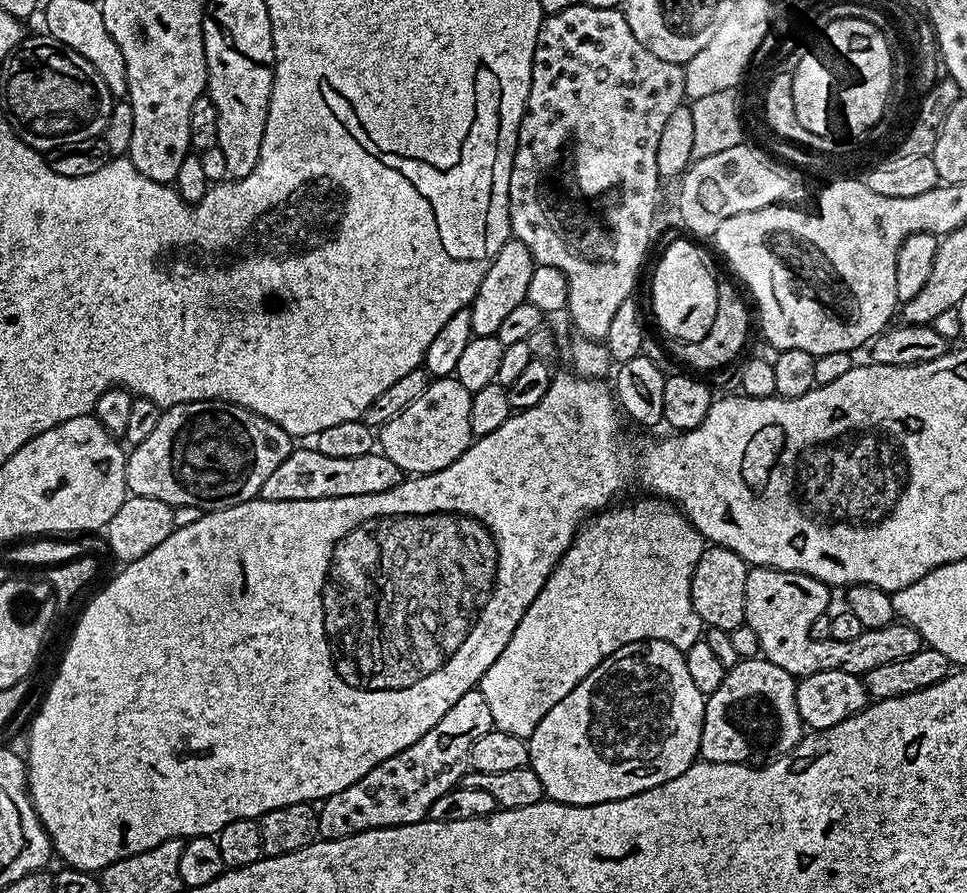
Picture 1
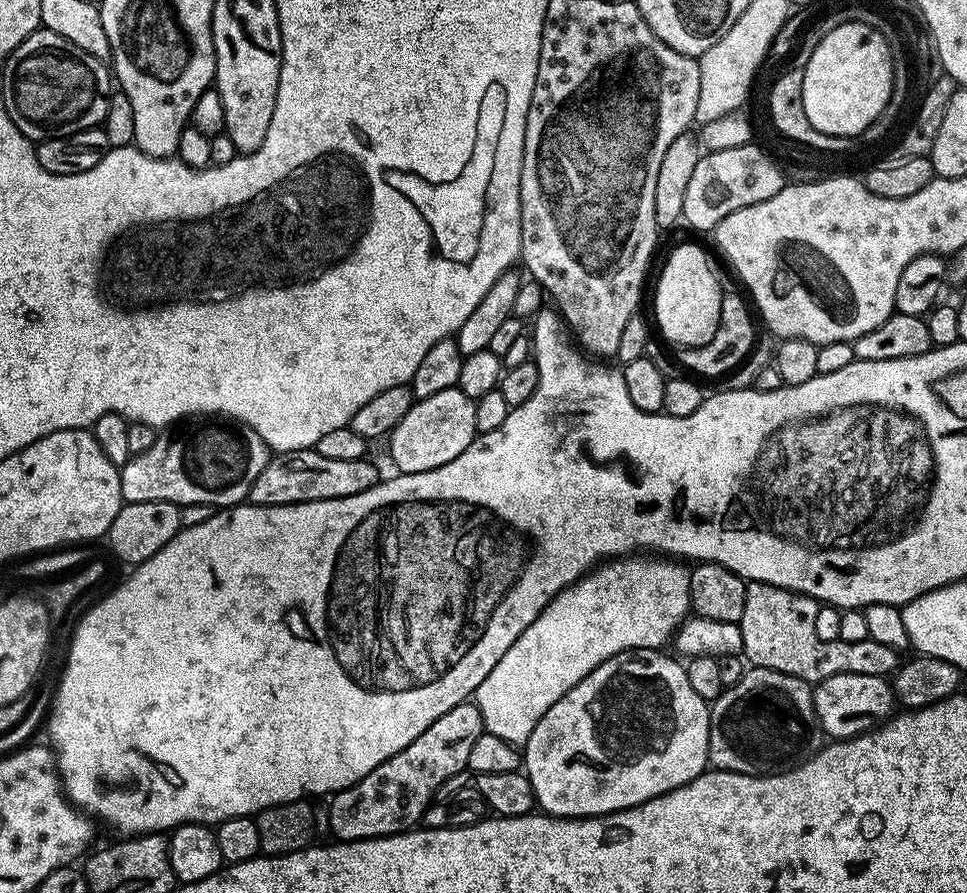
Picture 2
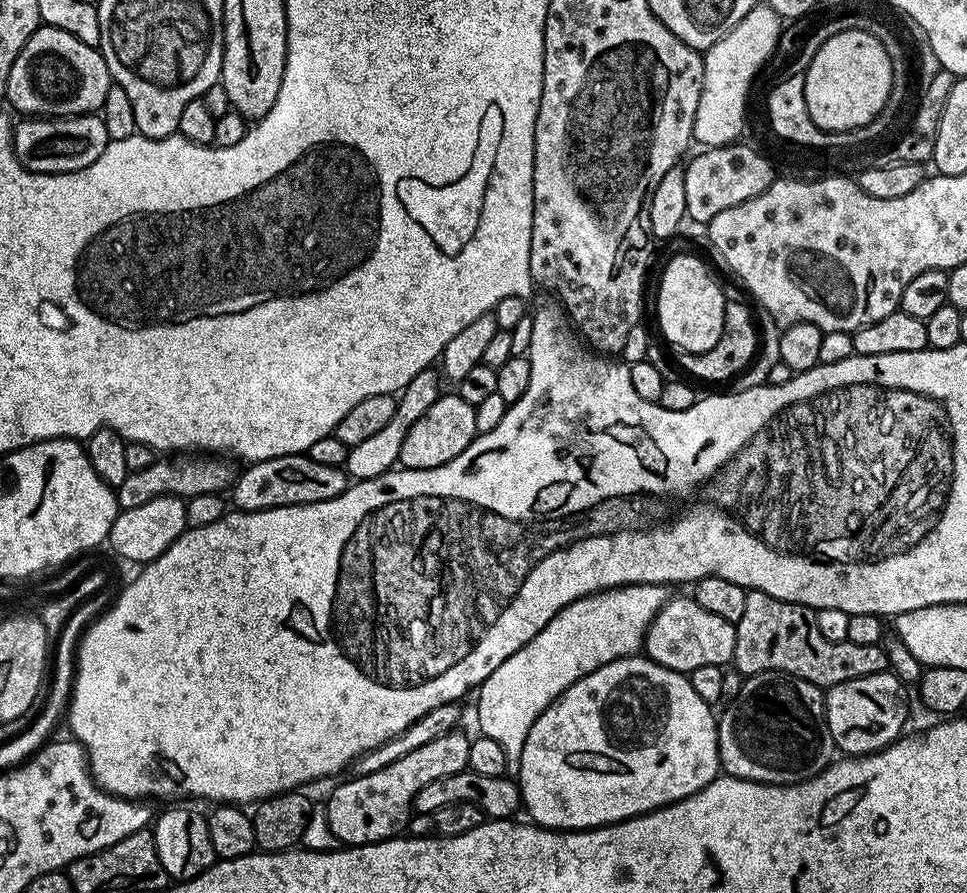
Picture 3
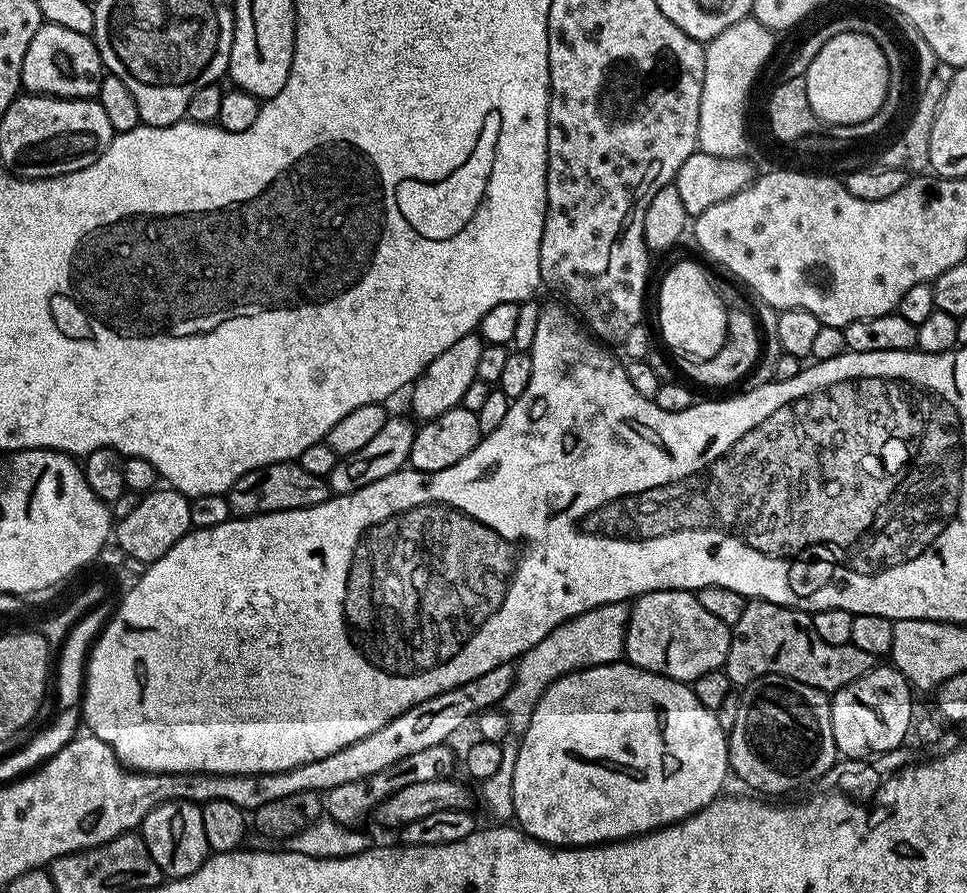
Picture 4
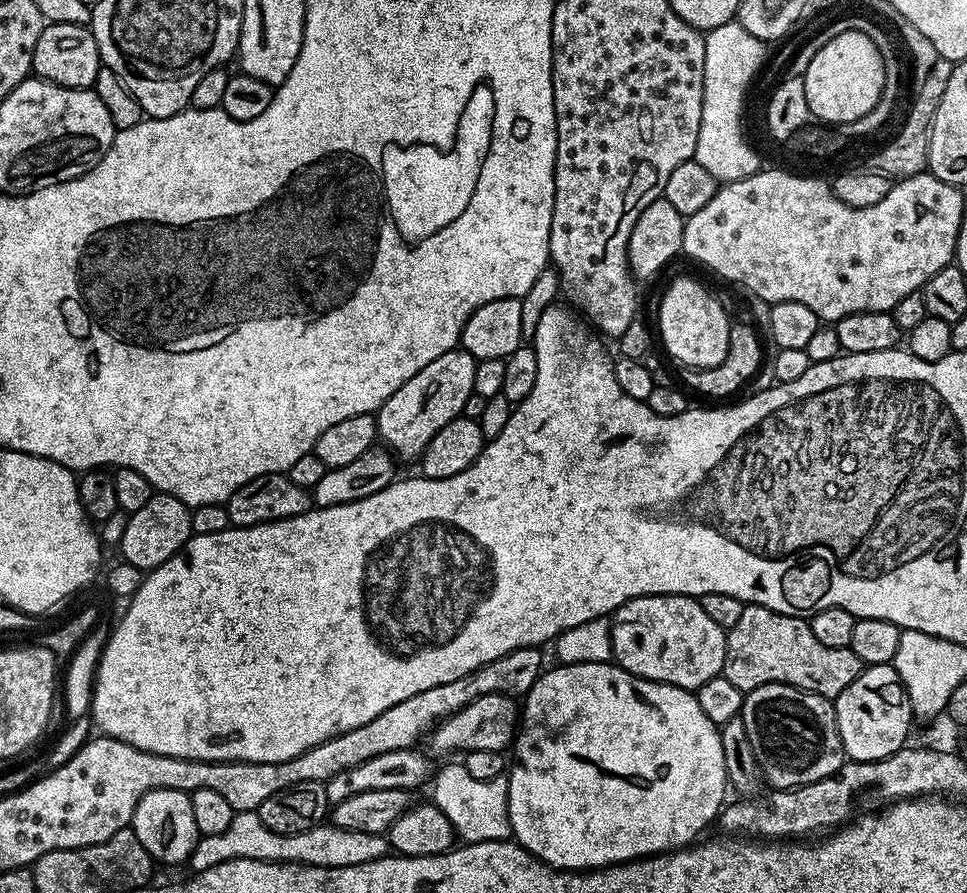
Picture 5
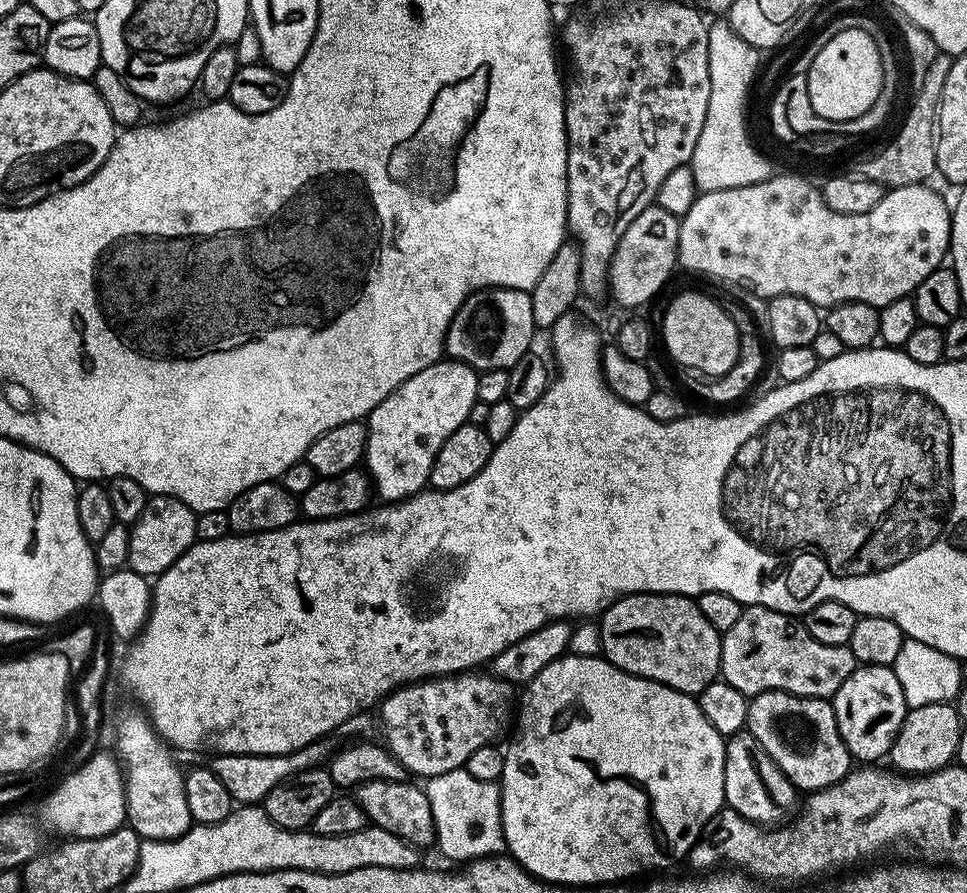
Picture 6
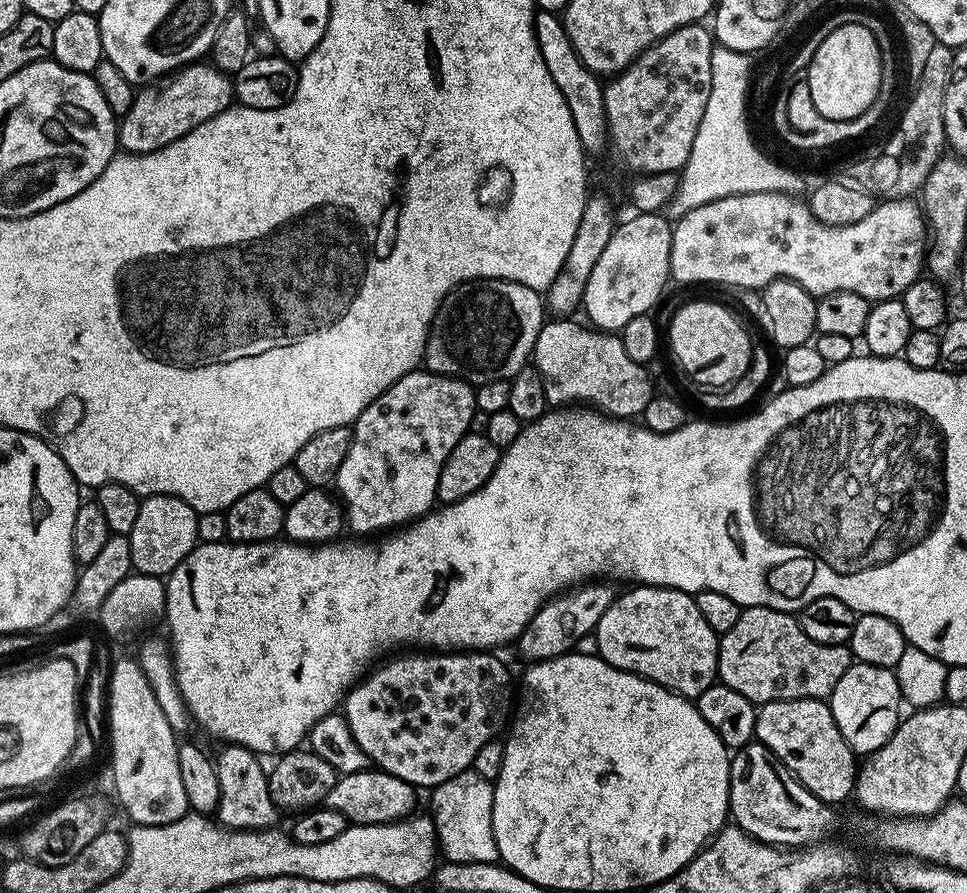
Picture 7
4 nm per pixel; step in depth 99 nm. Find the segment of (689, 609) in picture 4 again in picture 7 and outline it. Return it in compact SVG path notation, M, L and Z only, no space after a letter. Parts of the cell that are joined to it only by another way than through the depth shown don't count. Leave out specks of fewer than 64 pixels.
M632 586L629 592L624 592L613 599L612 604L598 618L595 630L598 642L598 655L610 666L621 668L627 672L637 672L671 692L680 696L695 698L702 694L711 684L717 683L720 666L720 642L718 633L710 630L706 618L698 611L695 595L683 592L677 588L653 588L651 586Z

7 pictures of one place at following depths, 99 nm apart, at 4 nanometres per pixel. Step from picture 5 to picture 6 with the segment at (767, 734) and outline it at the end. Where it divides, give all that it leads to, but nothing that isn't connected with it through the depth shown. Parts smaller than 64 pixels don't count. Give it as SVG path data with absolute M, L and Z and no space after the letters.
M763 692L748 701L746 729L757 739L786 779L797 790L803 790L805 793L834 786L834 782L846 778L846 774L854 767L854 757L848 751L846 742L838 730L836 712L827 699L818 696L795 696L789 692Z

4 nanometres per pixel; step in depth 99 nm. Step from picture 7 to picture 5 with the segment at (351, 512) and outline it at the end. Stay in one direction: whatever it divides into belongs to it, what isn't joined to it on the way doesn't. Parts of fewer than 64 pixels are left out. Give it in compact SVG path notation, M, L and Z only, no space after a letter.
M447 352L442 354L442 358L434 358L430 366L422 366L422 370L418 370L410 382L398 386L398 390L386 398L380 411L375 413L376 431L379 439L401 461L415 461L419 458L426 450L430 438L434 438L434 434L438 434L446 422L463 413L466 398L470 398L473 393L476 362L469 352Z

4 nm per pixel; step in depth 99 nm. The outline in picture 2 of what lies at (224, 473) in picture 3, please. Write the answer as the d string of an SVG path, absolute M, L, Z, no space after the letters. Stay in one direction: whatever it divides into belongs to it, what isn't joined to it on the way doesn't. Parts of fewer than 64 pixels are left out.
M184 422L157 435L154 446L133 456L120 468L120 489L125 502L170 502L186 505L206 502L213 509L223 510L247 501L254 478L266 470L270 449L250 428L232 422Z

